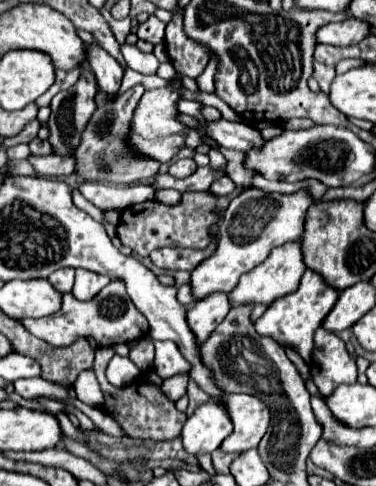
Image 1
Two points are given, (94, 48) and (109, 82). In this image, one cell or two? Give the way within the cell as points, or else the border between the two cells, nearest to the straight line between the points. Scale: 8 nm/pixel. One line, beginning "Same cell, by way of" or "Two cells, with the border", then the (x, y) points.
Same cell, by way of (109, 73)

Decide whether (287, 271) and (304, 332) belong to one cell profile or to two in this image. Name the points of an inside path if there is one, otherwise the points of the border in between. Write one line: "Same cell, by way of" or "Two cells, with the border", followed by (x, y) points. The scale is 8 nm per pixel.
Two cells, with the border (268, 307), (278, 299), (293, 293), (299, 287), (301, 278), (307, 269)

